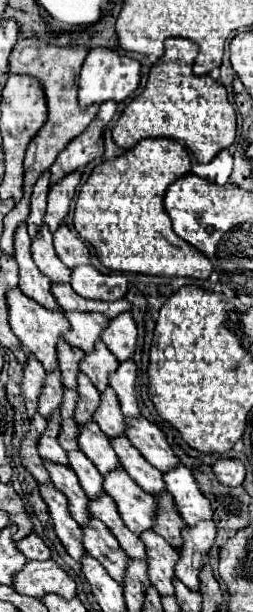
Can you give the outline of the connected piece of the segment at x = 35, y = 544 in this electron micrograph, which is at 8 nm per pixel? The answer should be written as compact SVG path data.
M35 532L29 534L25 540L17 542L17 548L29 558L29 560L49 560L51 558L51 548L39 538Z

